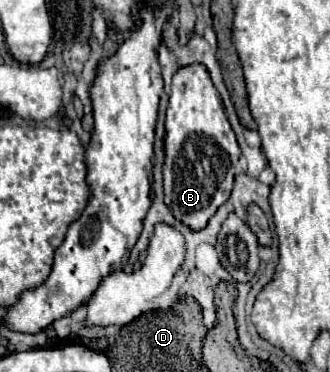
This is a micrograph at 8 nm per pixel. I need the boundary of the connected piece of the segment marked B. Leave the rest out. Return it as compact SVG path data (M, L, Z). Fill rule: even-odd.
M203 63L185 65L173 75L165 129L165 203L179 221L199 231L229 199L235 165L241 155L235 133L225 117L223 101Z

